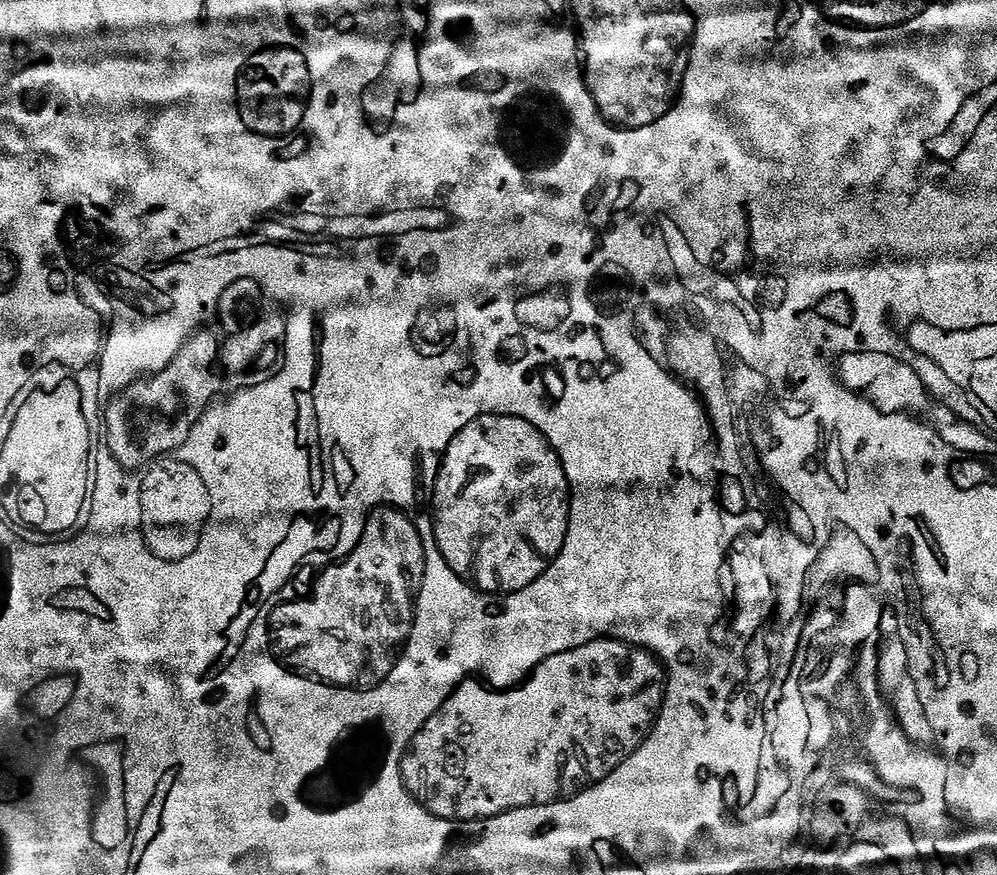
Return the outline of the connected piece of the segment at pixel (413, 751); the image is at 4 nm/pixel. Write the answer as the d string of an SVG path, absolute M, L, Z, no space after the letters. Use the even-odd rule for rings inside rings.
M607 638L599 641L598 646L578 646L572 652L565 652L563 656L546 658L546 662L542 662L533 670L529 679L507 690L497 690L479 679L469 678L458 685L456 691L448 697L448 701L431 716L426 726L422 726L420 733L412 740L400 767L404 775L404 784L408 788L408 793L423 808L428 808L430 814L443 820L485 820L494 818L498 814L506 814L510 810L522 810L530 806L546 806L557 804L559 800L570 800L577 792L582 792L593 784L602 783L611 772L618 770L618 766L622 766L622 762L626 762L626 758L630 758L630 754L640 749L644 739L652 732L656 719L660 717L665 691L664 665L653 653L634 644L624 644L621 640Z

